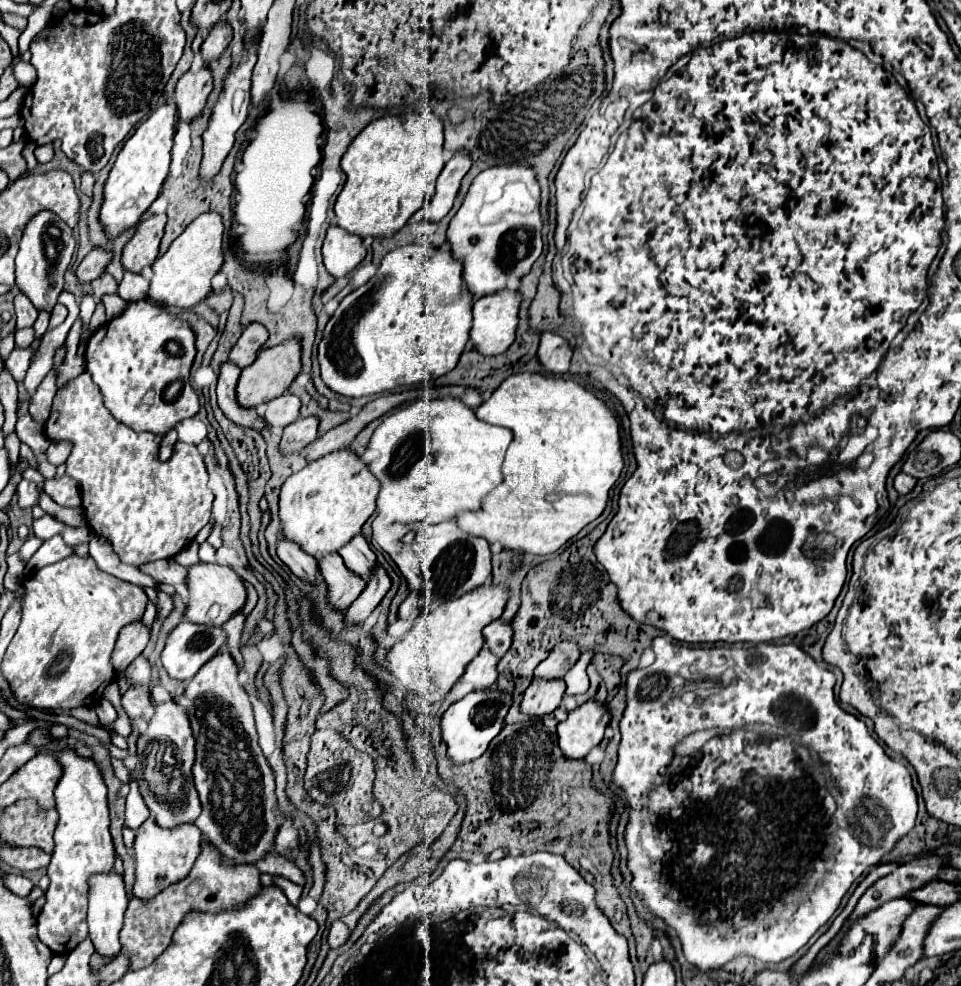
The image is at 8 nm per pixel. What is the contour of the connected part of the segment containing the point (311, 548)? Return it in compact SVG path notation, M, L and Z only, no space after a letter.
M352 447L328 453L326 457L310 461L282 485L282 529L292 537L292 541L300 541L300 545L304 545L304 549L314 557L336 553L356 533L360 533L360 527L374 513L378 491L380 481L370 473L368 465L352 451Z

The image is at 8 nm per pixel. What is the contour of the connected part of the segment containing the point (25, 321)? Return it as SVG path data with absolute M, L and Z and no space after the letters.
M22 293L16 295L16 299L14 299L14 307L16 307L16 317L18 317L16 329L32 327L34 321L38 319L38 309L36 309L36 307L34 307Z

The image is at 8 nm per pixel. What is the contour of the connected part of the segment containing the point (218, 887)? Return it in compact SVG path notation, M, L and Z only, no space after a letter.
M204 839L204 849L192 867L188 879L164 889L152 901L140 901L136 897L130 899L128 911L124 917L124 927L120 931L122 953L128 953L132 959L132 969L144 969L152 965L152 961L170 945L172 933L176 931L178 923L190 909L200 909L208 913L228 911L228 909L242 909L252 897L260 893L260 871L252 865L230 867L222 861L220 853L216 853L214 845Z

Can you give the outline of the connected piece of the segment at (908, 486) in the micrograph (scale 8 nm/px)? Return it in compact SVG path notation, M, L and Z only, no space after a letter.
M900 473L900 475L894 479L894 487L896 487L896 491L898 491L900 495L906 495L906 493L910 493L910 491L916 487L916 479L910 477L910 475L906 475L906 473Z

